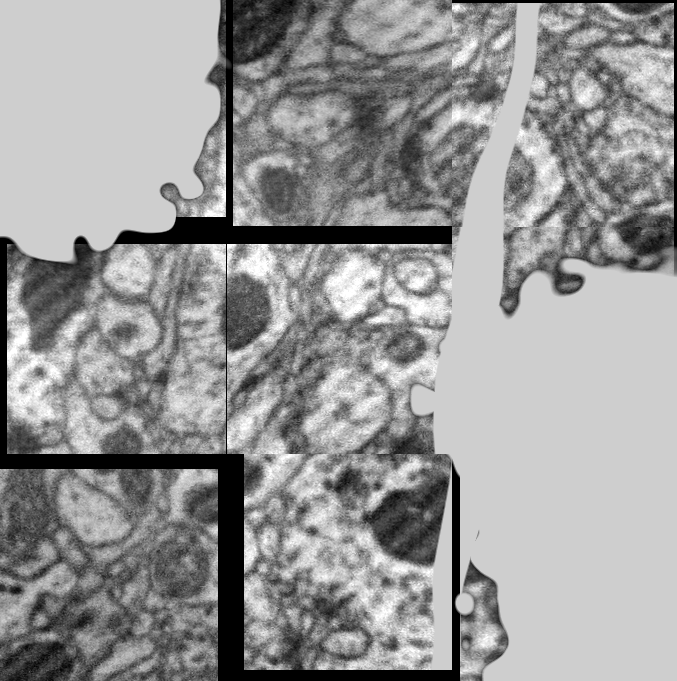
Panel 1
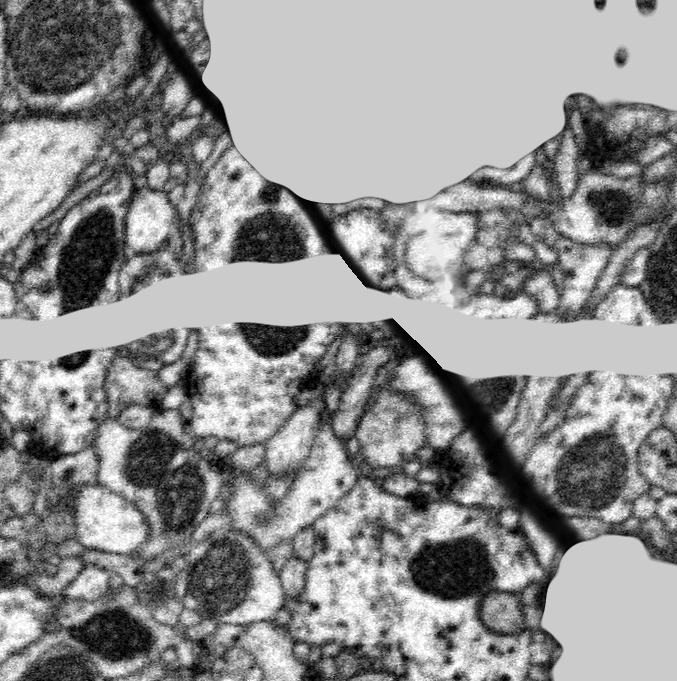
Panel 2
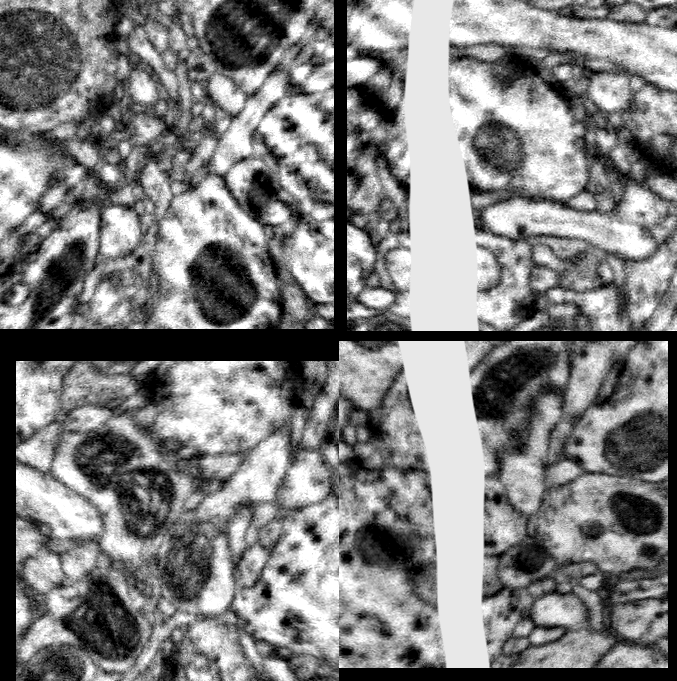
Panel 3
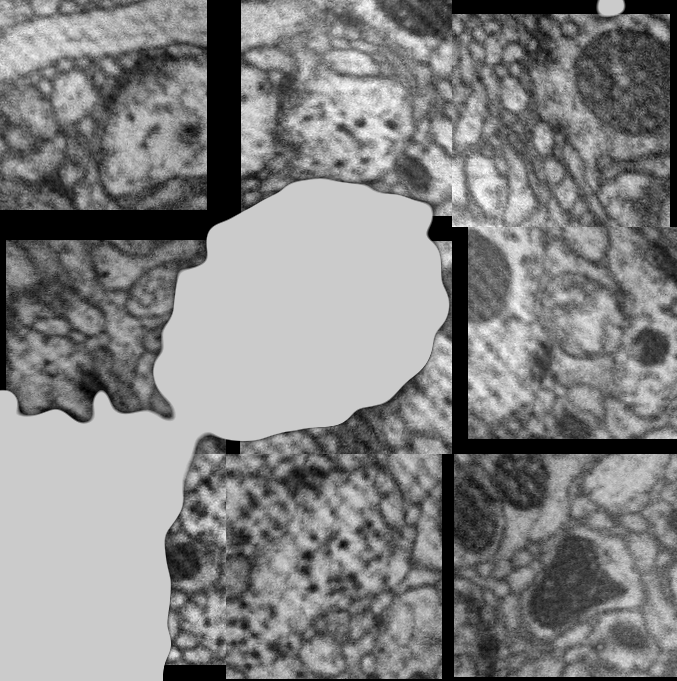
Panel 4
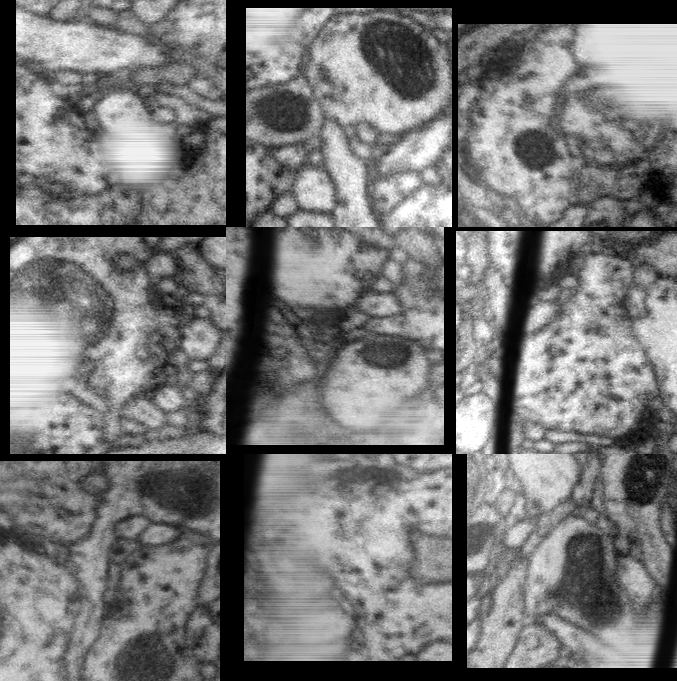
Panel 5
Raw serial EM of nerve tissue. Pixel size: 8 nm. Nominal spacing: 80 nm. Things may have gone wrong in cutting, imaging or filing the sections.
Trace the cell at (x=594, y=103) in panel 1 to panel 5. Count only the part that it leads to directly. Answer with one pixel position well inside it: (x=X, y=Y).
(x=124, y=114)

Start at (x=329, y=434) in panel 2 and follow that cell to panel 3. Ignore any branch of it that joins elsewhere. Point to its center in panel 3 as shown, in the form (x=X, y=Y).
(x=307, y=480)

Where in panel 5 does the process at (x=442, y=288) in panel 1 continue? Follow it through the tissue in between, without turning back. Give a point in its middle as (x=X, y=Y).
(x=36, y=594)

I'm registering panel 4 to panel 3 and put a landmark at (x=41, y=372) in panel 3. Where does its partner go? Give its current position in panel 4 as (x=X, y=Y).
(x=642, y=354)

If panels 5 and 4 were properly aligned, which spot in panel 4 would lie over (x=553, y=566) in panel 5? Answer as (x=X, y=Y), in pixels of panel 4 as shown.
(x=608, y=562)

